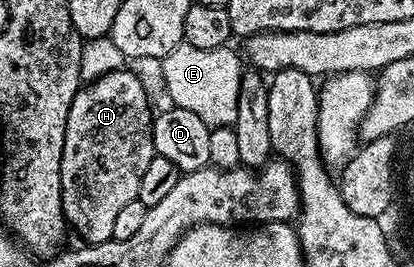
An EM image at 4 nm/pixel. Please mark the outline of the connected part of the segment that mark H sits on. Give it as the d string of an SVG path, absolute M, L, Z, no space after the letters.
M124 67L112 70L99 78L95 78L93 81L82 84L81 88L77 90L75 99L71 103L71 111L67 115L63 159L61 160L61 206L65 212L68 228L72 232L74 229L82 237L80 240L86 245L98 245L99 243L107 243L113 240L115 218L120 215L123 207L127 207L127 203L137 200L139 183L143 183L143 174L147 172L147 167L150 165L153 156L155 156L153 151L153 118L155 116L155 109L149 106L149 93L145 90L144 83L129 69L129 67Z

